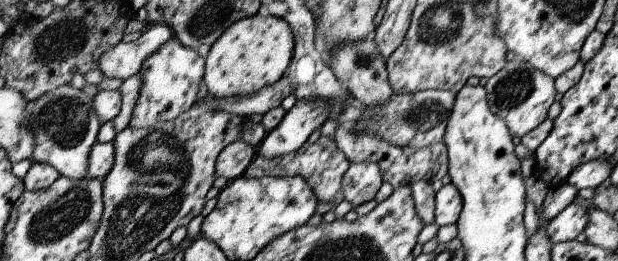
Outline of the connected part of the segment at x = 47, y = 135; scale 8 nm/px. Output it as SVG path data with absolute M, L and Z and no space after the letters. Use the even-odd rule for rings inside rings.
M70 85L59 87L37 100L29 101L26 104L26 130L34 138L32 162L54 165L60 177L87 177L90 152L97 144L97 134L103 124L93 104L93 97Z

